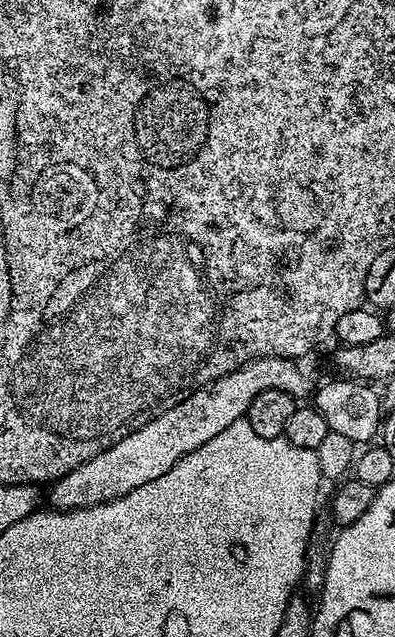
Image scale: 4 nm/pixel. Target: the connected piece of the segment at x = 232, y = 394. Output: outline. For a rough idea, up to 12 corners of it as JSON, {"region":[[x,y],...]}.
{"region":[[262,356],[50,485],[55,510],[116,500],[244,419],[264,390],[313,392]]}

